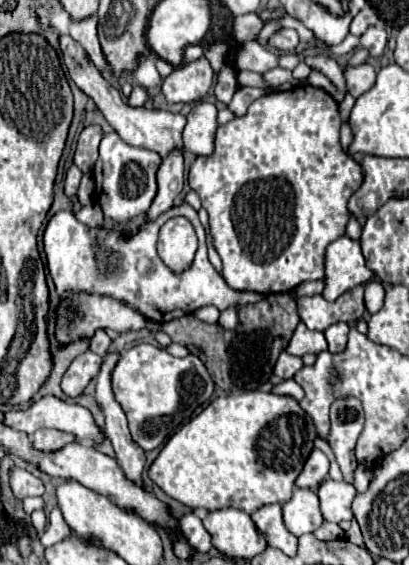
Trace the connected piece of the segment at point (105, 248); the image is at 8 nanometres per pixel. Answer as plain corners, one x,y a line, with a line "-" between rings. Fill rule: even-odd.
180,203
178,207
162,213
162,217
148,221
124,235
116,229
102,227
90,227
84,231
84,225
74,217
74,213
58,211
46,225
44,251
48,271
52,275
58,295
66,297
66,293
74,293
74,289
86,289
86,293
102,293
106,297
122,301
124,305
130,305
142,317
156,323
166,323
182,315
190,315
204,305
216,305
222,311
230,305
240,307
264,299
260,297
260,293
230,289
226,281
216,273
216,269
208,261
204,227
198,219
198,213
188,203
-
176,215
186,217
194,225
198,235
198,251
194,263
182,273
174,273
172,269
168,269
166,263
156,255
158,231
170,217

